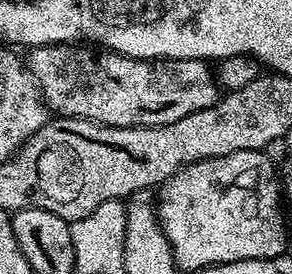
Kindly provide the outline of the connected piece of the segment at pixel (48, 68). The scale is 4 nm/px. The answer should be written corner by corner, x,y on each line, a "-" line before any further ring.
67,42
51,44
50,46
34,46
28,51
27,65
37,86
41,89
41,96
45,99
46,107
54,115
63,118
86,118
89,122
96,122
102,126
162,126
163,124
175,124
175,120
183,120
191,112
199,112
203,108
213,106
219,101
219,87
214,71
208,61
200,58
191,60
175,60
174,58
132,58
126,54
116,54
114,50
104,48
90,48
85,44
73,45

